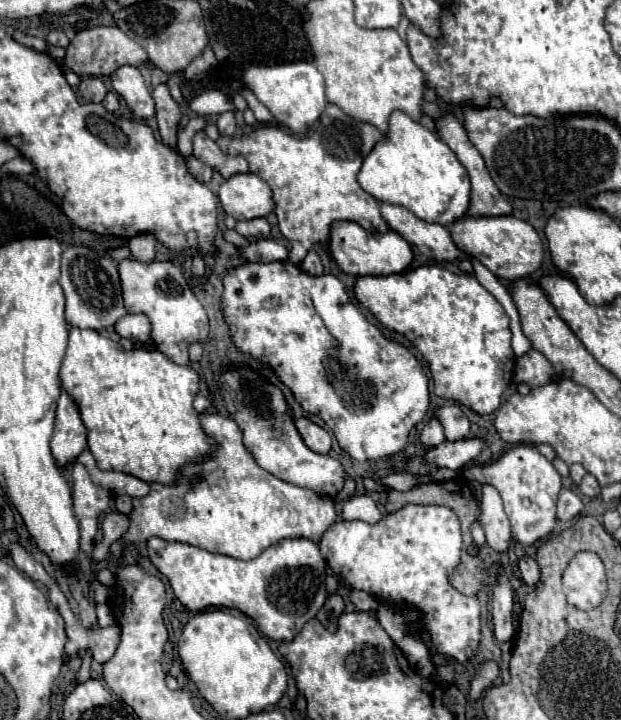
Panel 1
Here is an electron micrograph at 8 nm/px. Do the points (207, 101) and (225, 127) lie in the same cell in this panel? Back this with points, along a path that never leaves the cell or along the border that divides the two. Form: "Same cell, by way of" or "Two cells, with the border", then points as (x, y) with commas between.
Two cells, with the border (215, 117), (217, 115), (223, 114), (224, 112), (233, 112), (235, 114), (237, 126), (239, 126), (241, 129)

